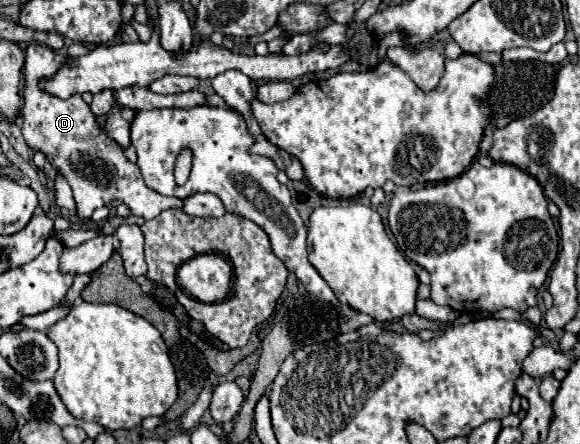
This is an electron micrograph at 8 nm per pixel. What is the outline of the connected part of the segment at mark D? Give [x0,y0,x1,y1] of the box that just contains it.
[21,44,183,220]

